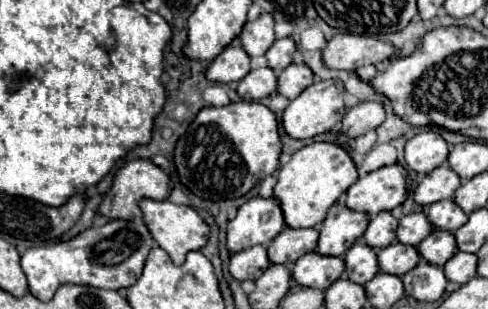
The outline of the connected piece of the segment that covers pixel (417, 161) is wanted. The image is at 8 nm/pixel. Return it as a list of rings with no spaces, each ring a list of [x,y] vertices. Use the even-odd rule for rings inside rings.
[[[422,131],[408,139],[404,147],[406,165],[416,173],[430,173],[448,157],[448,143],[436,131]]]

